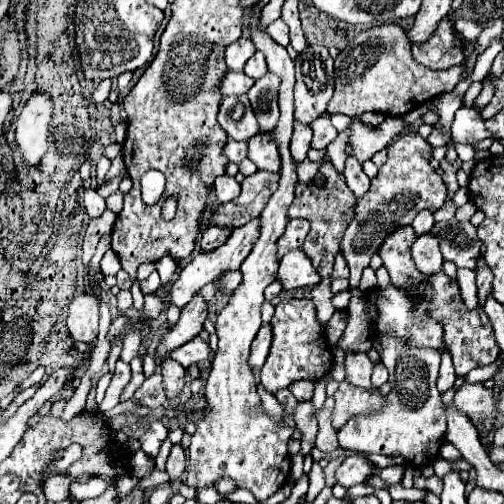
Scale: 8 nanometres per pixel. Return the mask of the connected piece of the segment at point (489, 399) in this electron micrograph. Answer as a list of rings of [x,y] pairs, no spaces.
[[[464,382],[454,394],[454,406],[474,422],[482,438],[496,422],[494,390],[486,388],[482,382],[476,382],[476,384]]]

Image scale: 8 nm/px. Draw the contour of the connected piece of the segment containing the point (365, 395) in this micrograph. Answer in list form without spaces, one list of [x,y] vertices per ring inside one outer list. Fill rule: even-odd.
[[[346,380],[340,382],[340,388],[336,390],[334,400],[336,400],[336,406],[332,412],[332,424],[336,430],[340,430],[352,416],[374,412],[384,404],[384,396],[380,396],[376,390],[356,388]]]

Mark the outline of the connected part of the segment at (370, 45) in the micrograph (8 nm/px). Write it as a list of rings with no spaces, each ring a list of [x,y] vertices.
[[[384,24],[376,28],[368,28],[358,34],[336,58],[336,88],[330,98],[330,114],[346,114],[358,116],[364,112],[380,112],[390,116],[402,116],[416,106],[432,100],[438,94],[450,92],[462,78],[462,70],[466,64],[434,72],[414,62],[408,46],[408,36],[398,24]]]

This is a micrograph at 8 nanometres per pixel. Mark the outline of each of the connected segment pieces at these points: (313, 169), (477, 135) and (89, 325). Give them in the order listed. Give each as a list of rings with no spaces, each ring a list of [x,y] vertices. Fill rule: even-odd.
[[[325,154],[323,159],[318,162],[310,162],[308,158],[306,158],[306,160],[302,160],[302,162],[298,162],[296,170],[298,170],[298,178],[300,178],[300,182],[310,182],[310,180],[314,178],[314,174],[318,172],[318,166],[329,161],[330,158]]]
[[[462,106],[456,112],[456,118],[452,122],[452,140],[474,146],[476,142],[480,142],[480,140],[484,140],[488,136],[490,134],[484,128],[484,120],[482,120],[478,108]]]
[[[94,294],[76,296],[68,308],[68,332],[72,340],[94,342],[98,336],[100,300]]]

